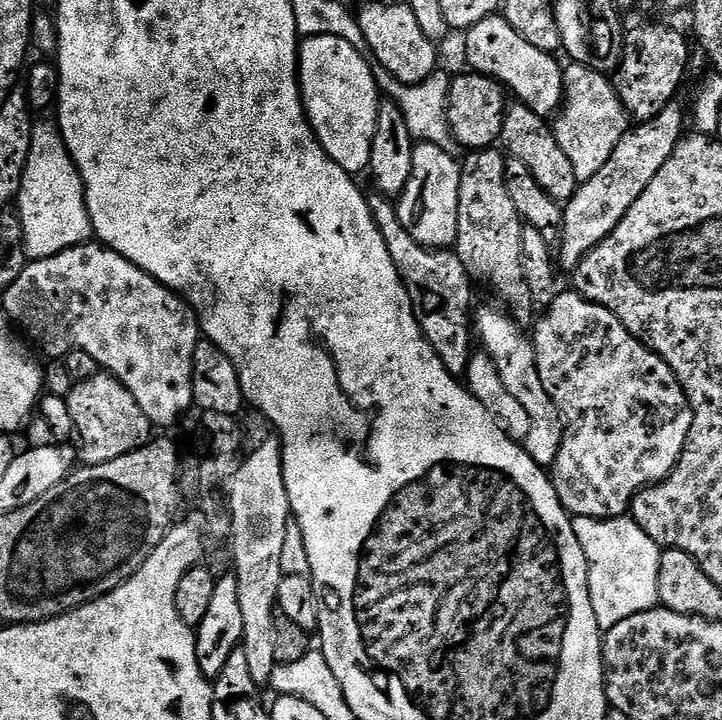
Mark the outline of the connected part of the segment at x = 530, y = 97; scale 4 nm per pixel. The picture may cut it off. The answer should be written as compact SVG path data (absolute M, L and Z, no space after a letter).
M503 14L482 18L473 28L467 29L464 40L464 56L468 59L467 67L473 72L481 72L491 80L503 84L519 103L530 106L534 114L552 118L559 113L564 103L564 68L556 61L557 57L550 52L530 46Z

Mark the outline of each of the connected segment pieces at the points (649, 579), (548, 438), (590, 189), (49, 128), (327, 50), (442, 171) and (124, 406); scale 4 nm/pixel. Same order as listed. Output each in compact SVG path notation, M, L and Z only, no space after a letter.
M627 515L618 516L615 520L572 516L572 525L574 534L582 546L582 554L586 554L590 602L594 606L594 618L598 618L598 626L601 630L618 626L622 618L630 618L630 614L642 614L660 604L658 566L662 549L652 541L650 534L646 534L646 530L642 530L642 526L638 526Z
M503 307L500 308L484 308L480 313L477 311L474 316L474 332L478 337L479 347L487 352L489 358L498 366L506 390L510 390L510 394L514 394L514 398L518 398L518 402L522 402L522 406L530 414L532 429L526 447L537 466L548 470L556 463L558 450L564 441L565 421L550 394L546 394L542 378L538 378L536 348L532 345L529 333L517 324Z
M676 107L664 108L654 118L629 127L626 135L618 142L618 146L614 146L614 154L610 154L606 166L602 166L602 170L598 170L598 174L594 174L594 178L583 181L571 200L563 205L564 224L560 228L558 241L558 264L561 269L576 269L586 258L586 254L590 254L590 250L597 248L614 231L618 222L622 222L622 218L626 218L626 210L630 210L630 206L634 206L634 202L638 202L642 190L646 190L646 186L650 186L650 182L654 182L654 174L658 174L658 170L662 170L662 166L666 166L666 162L672 157L686 132L684 129L686 112L684 114L682 109Z
M33 123L30 154L22 174L18 215L24 235L25 254L29 261L50 258L62 250L76 248L93 239L92 223L86 206L84 183L78 166L55 123Z
M309 36L300 45L300 93L310 126L328 157L353 174L369 171L382 103L373 65L360 51L340 36Z
M417 143L414 147L414 166L410 170L410 182L398 198L396 213L406 230L427 248L451 249L458 234L458 186L460 164L446 148L433 144Z
M99 372L94 378L81 380L75 383L66 401L77 439L81 440L78 458L83 465L105 464L141 448L140 411L142 408L116 377Z

